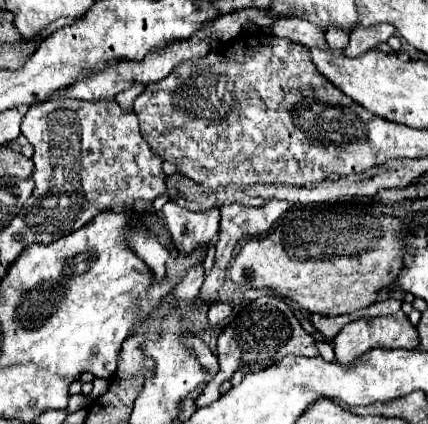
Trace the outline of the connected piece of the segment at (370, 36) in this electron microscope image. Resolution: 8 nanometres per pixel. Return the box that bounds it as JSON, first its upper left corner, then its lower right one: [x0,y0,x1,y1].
[344,23,394,55]

